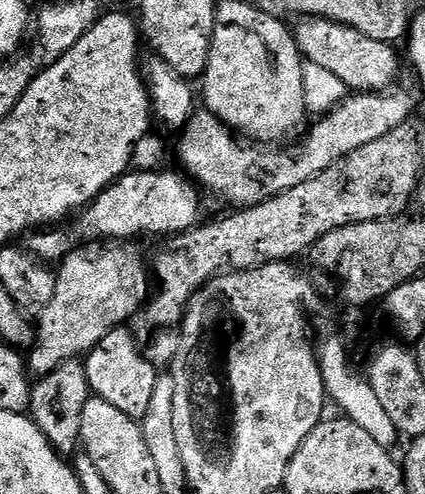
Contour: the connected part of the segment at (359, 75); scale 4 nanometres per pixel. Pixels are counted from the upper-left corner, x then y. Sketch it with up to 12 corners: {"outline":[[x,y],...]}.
{"outline":[[303,17],[299,54],[351,93],[396,86],[399,55],[349,25]]}

